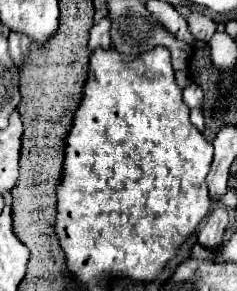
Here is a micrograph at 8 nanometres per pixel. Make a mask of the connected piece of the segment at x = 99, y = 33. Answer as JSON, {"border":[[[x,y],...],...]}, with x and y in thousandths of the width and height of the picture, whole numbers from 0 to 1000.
{"border":[[[430,65],[414,86],[397,86],[380,100],[380,134],[371,134],[371,168],[380,175],[405,175],[405,168],[464,168],[473,148],[464,148],[464,79],[456,65]]]}

